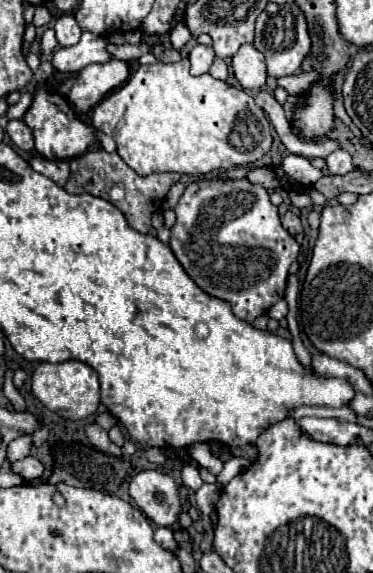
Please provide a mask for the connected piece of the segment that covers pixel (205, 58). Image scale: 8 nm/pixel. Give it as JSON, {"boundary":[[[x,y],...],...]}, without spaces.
{"boundary":[[[197,44],[197,46],[195,46],[191,52],[189,52],[191,74],[193,74],[193,76],[199,76],[199,74],[205,74],[205,72],[209,72],[209,68],[211,68],[213,60],[215,60],[213,48],[211,48],[211,46]]]}

